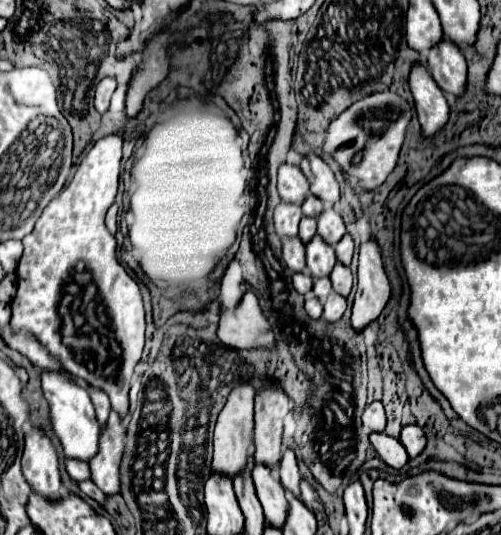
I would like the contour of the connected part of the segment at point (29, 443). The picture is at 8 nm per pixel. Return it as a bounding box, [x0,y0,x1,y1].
[23,427,61,497]

